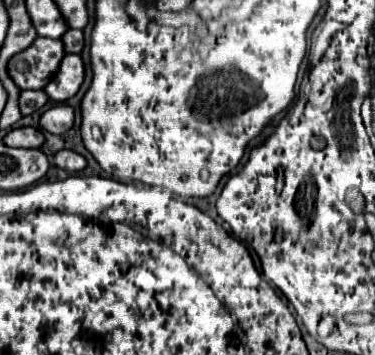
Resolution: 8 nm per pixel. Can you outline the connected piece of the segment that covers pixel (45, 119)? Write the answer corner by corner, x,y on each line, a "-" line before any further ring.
65,103
53,105
41,115
41,127
53,135
63,135
65,131
69,131
73,127
73,121
75,121
75,111

